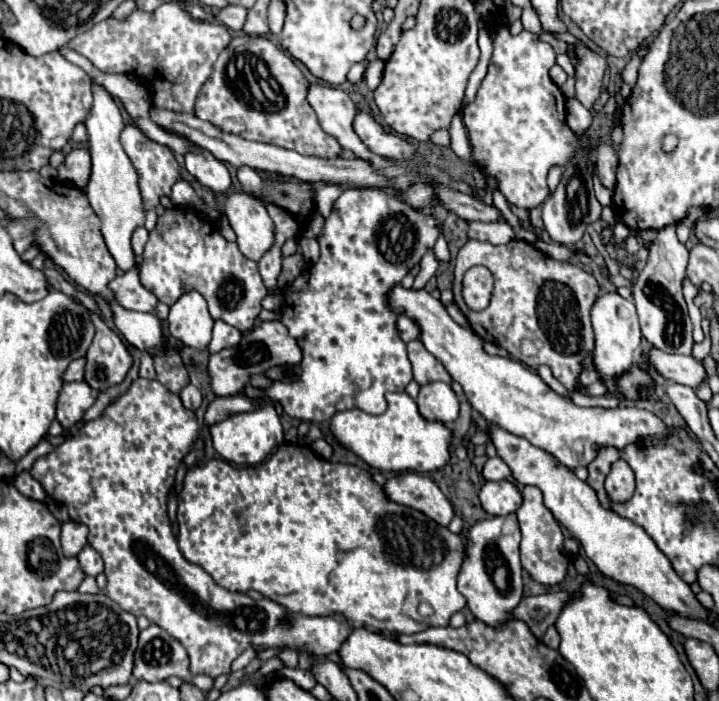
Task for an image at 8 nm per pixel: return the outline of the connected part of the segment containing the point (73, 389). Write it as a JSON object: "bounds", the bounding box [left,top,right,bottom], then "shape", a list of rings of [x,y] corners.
{"bounds":[57,380,97,430],"shape":[[[85,380],[63,384],[57,400],[57,420],[67,430],[83,418],[83,414],[93,406],[97,390],[93,390]]]}

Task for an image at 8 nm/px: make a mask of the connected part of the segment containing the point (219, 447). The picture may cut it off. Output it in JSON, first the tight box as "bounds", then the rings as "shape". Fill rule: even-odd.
{"bounds":[209,404,283,464],"shape":[[[255,404],[253,410],[231,414],[229,418],[213,424],[209,428],[213,448],[229,462],[235,464],[259,464],[275,446],[283,442],[283,428],[279,416],[271,404]]]}

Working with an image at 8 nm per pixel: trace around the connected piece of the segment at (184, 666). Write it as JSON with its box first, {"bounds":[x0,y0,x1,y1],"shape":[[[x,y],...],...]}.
{"bounds":[133,624,191,682],"shape":[[[155,624],[139,632],[133,662],[133,678],[137,680],[161,682],[169,676],[179,676],[183,680],[191,676],[183,646]]]}

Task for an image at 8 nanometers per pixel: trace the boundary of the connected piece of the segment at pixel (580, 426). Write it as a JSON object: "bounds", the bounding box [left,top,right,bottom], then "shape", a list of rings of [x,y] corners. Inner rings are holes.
{"bounds":[391,286,669,468],"shape":[[[395,286],[391,290],[391,306],[395,312],[411,316],[419,324],[421,342],[425,348],[447,368],[451,378],[463,386],[467,400],[483,418],[515,436],[529,440],[537,448],[551,452],[567,468],[587,466],[595,460],[599,448],[613,446],[623,450],[629,444],[641,446],[643,438],[669,438],[667,424],[649,410],[639,410],[635,406],[575,406],[571,398],[553,392],[525,364],[513,358],[489,356],[483,350],[483,340],[471,328],[463,328],[453,322],[445,306],[427,290],[405,290]]]}

